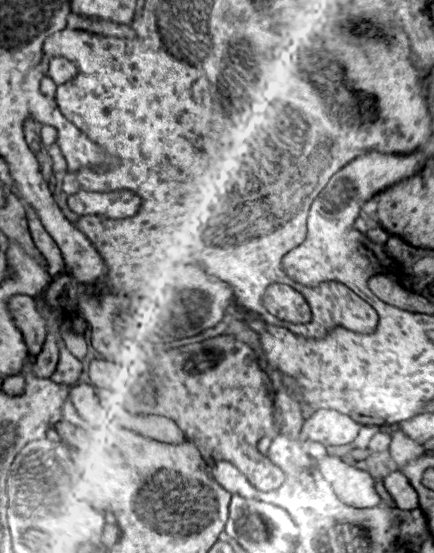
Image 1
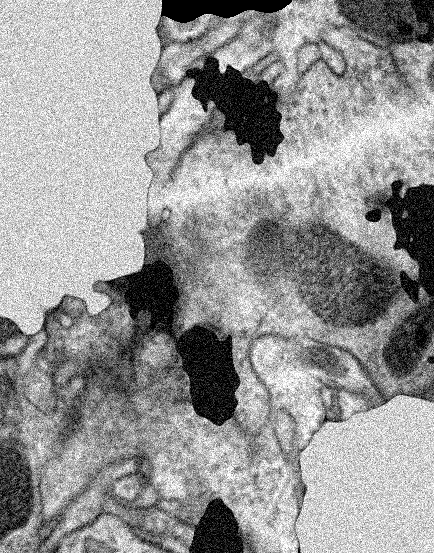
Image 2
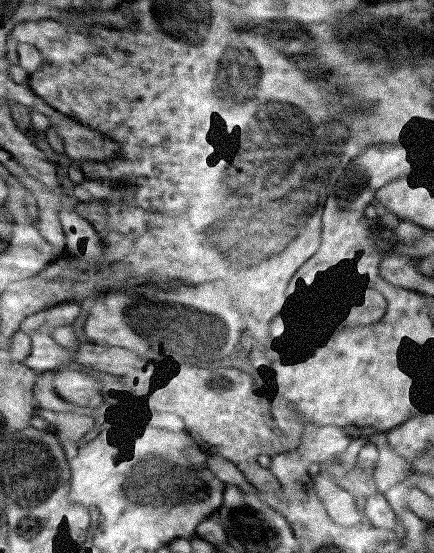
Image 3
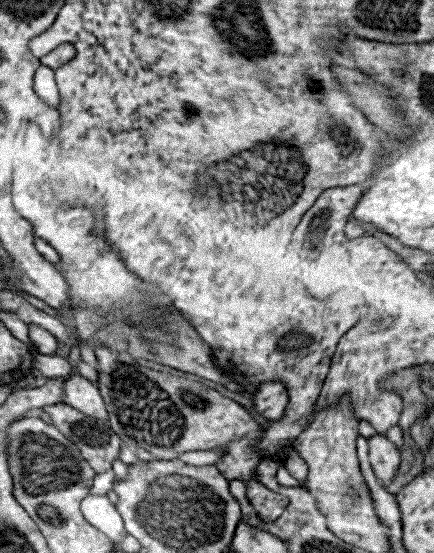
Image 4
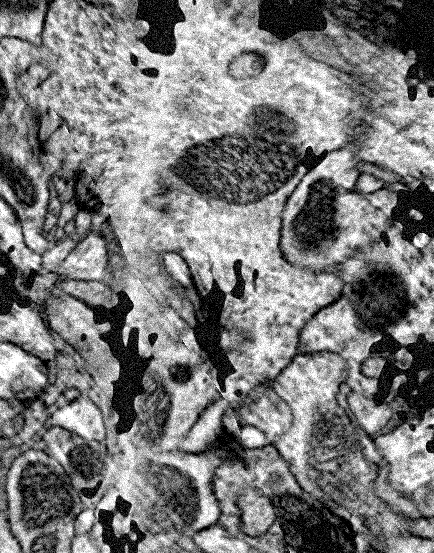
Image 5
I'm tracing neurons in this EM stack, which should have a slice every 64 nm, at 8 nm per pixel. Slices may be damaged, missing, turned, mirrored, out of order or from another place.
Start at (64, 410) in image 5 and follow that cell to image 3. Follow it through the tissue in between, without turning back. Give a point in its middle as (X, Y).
(73, 386)

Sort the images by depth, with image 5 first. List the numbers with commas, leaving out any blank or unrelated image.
5, 4, 2, 1, 3

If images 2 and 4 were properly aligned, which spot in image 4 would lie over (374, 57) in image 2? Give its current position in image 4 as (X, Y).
(77, 4)

